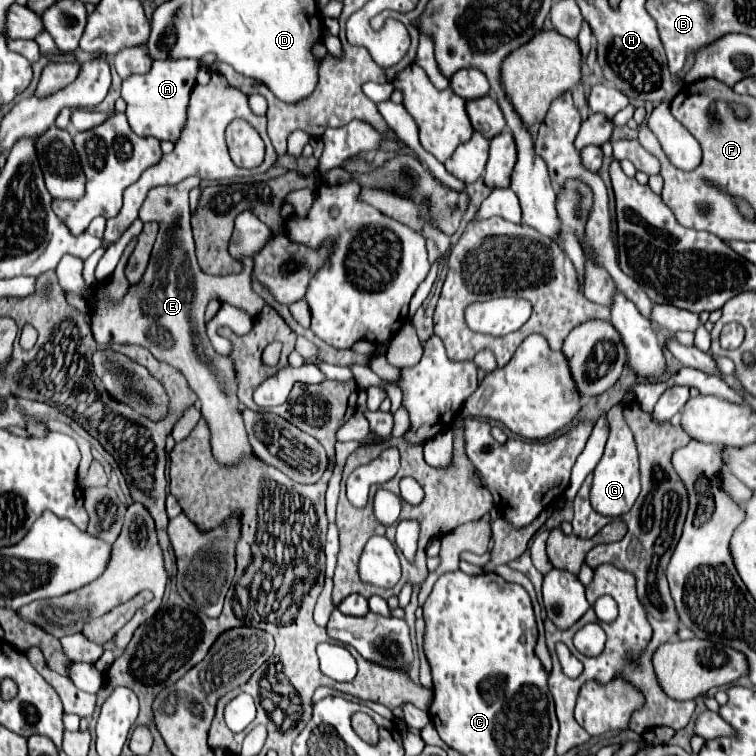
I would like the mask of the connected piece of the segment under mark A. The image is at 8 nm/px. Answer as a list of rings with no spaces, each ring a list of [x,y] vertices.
[[[172,60],[172,62],[152,62],[152,70],[142,76],[132,76],[122,82],[122,98],[126,100],[126,116],[132,130],[138,136],[154,136],[158,140],[176,142],[180,130],[184,128],[186,106],[192,88],[196,86],[196,76],[200,70],[200,60]]]

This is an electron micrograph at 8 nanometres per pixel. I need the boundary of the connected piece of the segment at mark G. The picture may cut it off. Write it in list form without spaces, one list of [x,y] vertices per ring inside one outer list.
[[[612,406],[608,410],[610,438],[606,450],[593,471],[593,482],[590,490],[590,502],[594,510],[604,516],[622,516],[626,514],[640,494],[640,470],[638,470],[638,450],[636,440],[622,416],[622,406]]]

